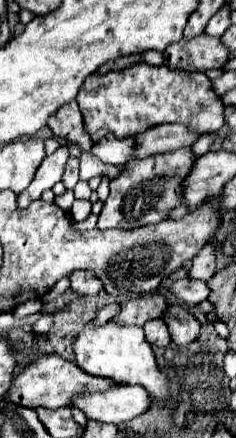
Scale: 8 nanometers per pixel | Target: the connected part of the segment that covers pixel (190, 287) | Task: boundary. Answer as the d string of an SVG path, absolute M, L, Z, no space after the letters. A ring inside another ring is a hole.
M177 280L169 286L169 290L177 296L177 300L181 300L185 306L197 306L199 302L209 298L209 288L205 282L201 280Z

